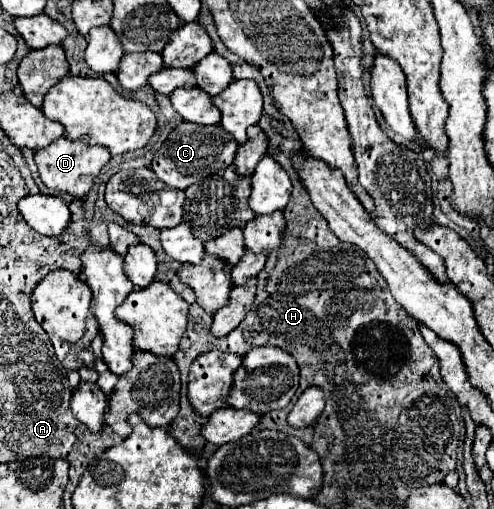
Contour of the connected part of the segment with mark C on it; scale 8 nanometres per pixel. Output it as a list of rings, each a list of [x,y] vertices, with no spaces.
[[[182,122],[170,132],[160,150],[154,154],[154,162],[150,168],[154,170],[158,180],[162,180],[166,186],[186,190],[204,176],[228,168],[236,158],[236,150],[238,150],[236,140],[220,124],[202,126],[202,124]]]

